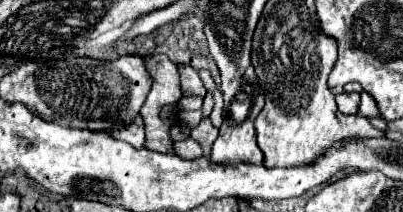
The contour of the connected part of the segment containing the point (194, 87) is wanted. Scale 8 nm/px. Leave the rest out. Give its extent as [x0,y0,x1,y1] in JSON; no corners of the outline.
[178,63,206,97]

